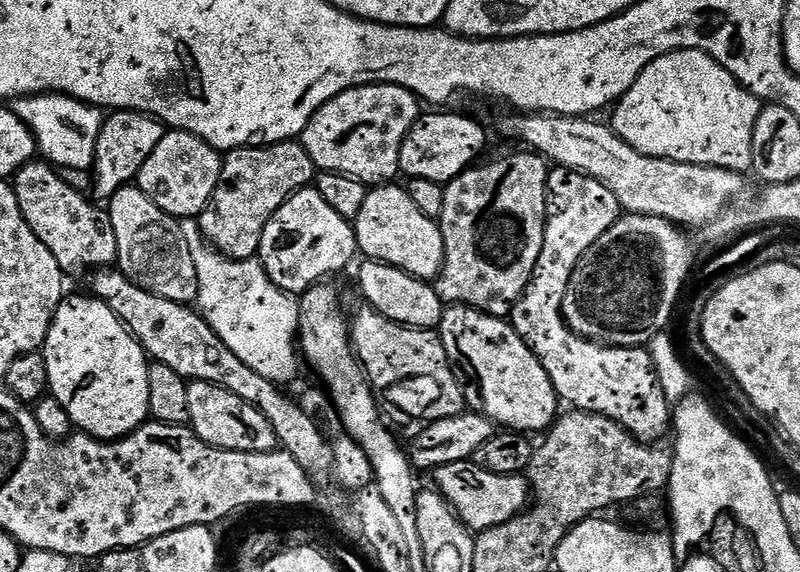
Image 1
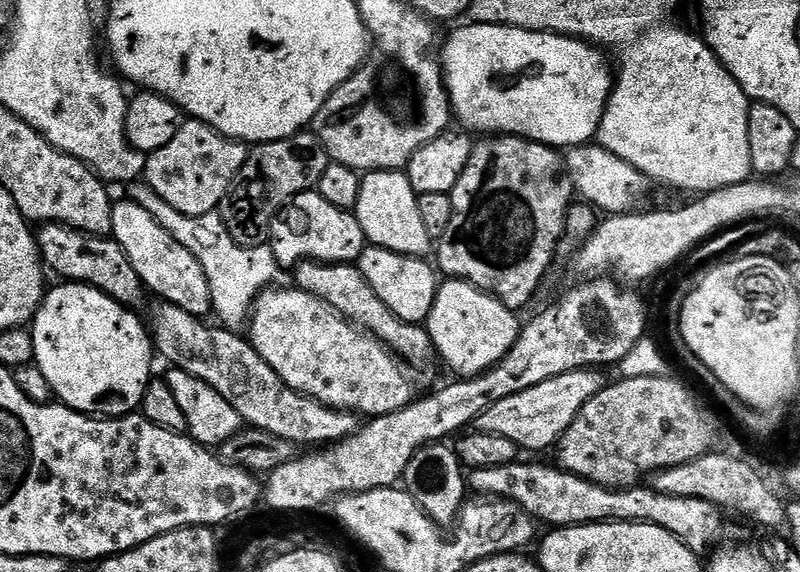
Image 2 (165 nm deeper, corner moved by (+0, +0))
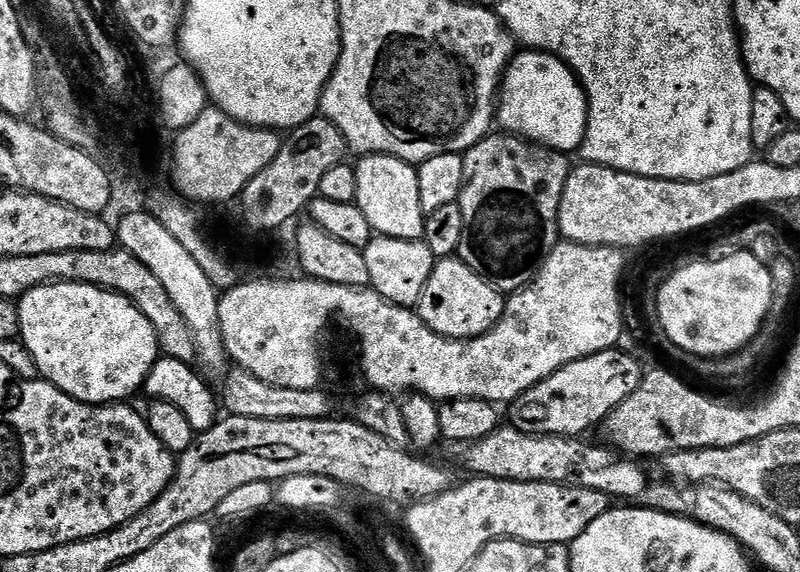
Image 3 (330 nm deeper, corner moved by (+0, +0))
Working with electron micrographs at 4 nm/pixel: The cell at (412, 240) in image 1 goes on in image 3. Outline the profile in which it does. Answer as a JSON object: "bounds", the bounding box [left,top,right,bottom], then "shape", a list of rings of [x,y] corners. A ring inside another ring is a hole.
{"bounds":[355,156,426,240],"shape":[[[365,156],[359,163],[355,165],[358,174],[355,203],[362,214],[366,214],[366,222],[370,222],[373,233],[403,240],[423,240],[426,213],[418,198],[416,168],[393,156]]]}

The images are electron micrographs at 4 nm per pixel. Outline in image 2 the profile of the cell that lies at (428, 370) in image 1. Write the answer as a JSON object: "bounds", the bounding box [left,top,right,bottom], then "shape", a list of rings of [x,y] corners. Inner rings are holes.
{"bounds":[294,260,432,365],"shape":[[[304,260],[296,265],[294,275],[295,287],[325,300],[338,314],[342,314],[350,323],[363,328],[365,332],[371,332],[405,361],[413,365],[420,364],[424,360],[424,351],[432,348],[427,327],[399,320],[390,310],[390,306],[386,306],[386,302],[382,302],[382,298],[374,294],[370,282],[362,278],[355,263],[320,264],[317,260]]]}

